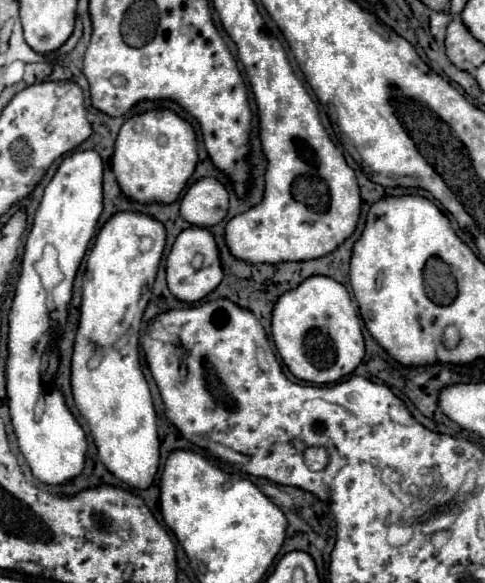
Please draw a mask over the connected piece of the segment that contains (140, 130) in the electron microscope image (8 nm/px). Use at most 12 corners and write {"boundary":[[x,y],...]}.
{"boundary":[[171,110],[125,120],[113,174],[139,204],[171,204],[197,164]]}

